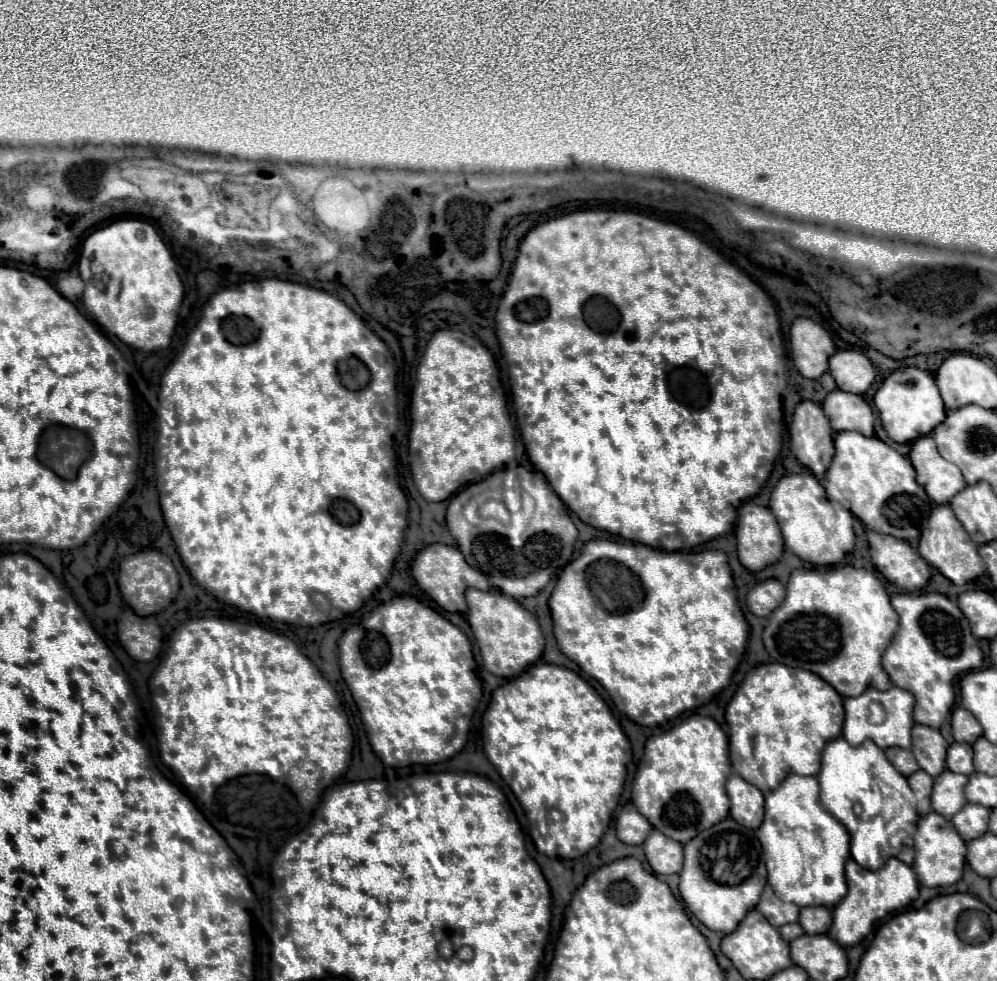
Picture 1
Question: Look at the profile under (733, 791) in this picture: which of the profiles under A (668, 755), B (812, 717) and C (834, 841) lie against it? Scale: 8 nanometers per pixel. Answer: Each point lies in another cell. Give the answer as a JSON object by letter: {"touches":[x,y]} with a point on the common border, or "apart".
{"A":{"touches":[727,795]},"B":{"touches":[749,782]},"C":{"touches":[764,811]}}

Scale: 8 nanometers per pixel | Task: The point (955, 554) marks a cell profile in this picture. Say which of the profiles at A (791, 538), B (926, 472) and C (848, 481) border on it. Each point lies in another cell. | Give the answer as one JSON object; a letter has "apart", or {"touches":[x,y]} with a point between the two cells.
{"A":"apart","B":{"touches":[941,503]},"C":{"touches":[923,523]}}

